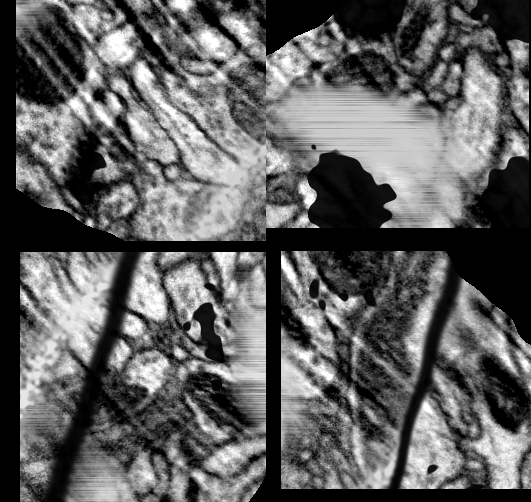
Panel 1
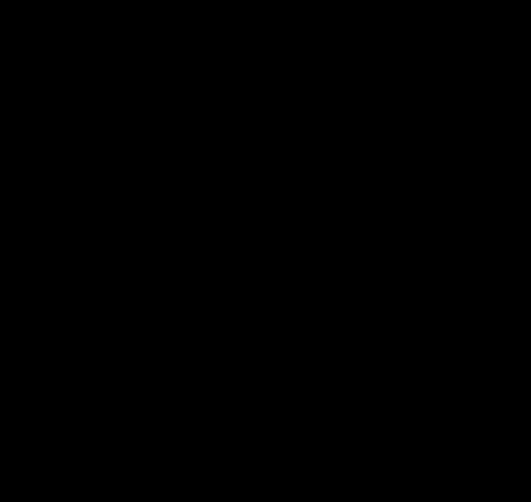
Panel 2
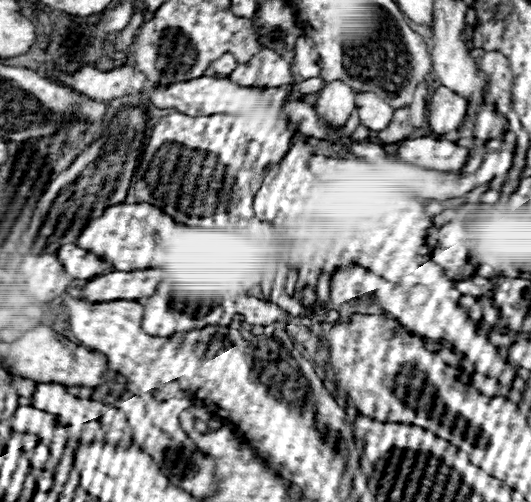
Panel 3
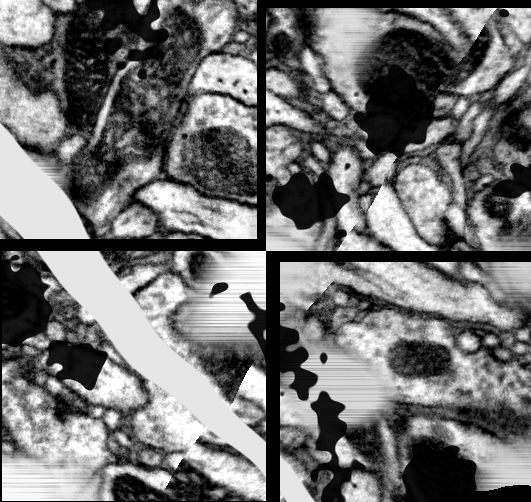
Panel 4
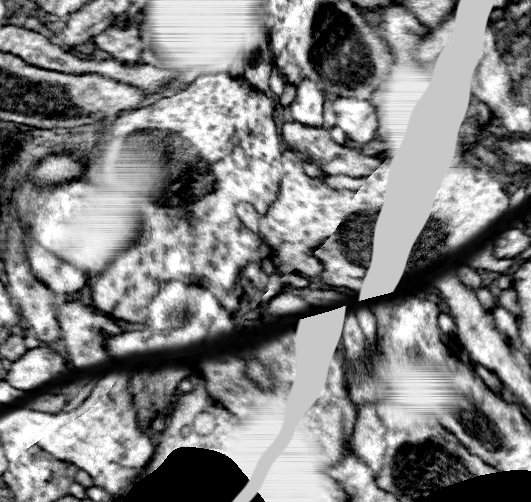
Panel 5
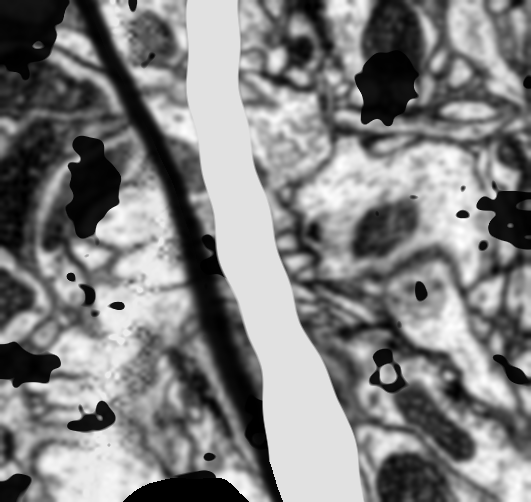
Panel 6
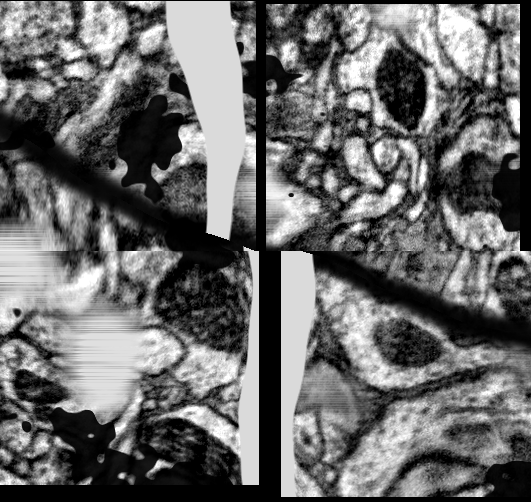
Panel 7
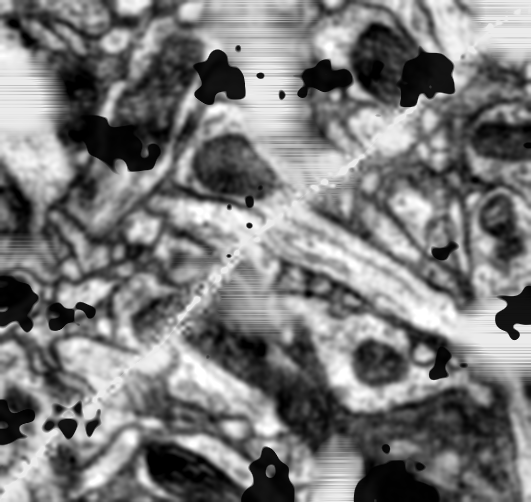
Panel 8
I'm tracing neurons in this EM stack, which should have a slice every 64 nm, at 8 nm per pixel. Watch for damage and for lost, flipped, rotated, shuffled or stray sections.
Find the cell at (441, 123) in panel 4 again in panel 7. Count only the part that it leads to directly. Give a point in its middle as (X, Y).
(366, 206)

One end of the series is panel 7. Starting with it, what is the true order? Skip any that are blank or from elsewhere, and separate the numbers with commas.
7, 8, 4, 1, 3, 6, 5

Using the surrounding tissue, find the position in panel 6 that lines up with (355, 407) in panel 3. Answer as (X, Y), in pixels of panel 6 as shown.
(361, 412)

